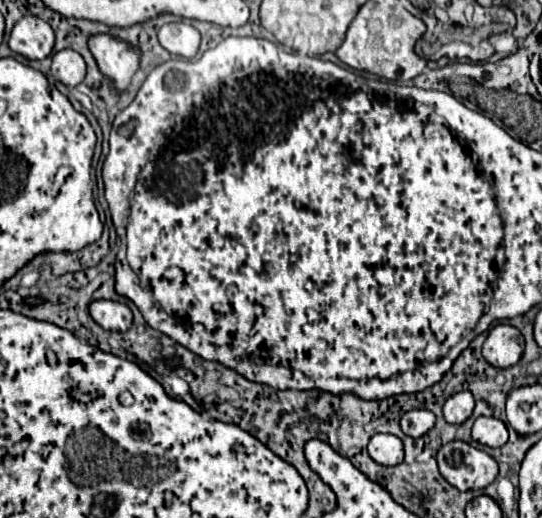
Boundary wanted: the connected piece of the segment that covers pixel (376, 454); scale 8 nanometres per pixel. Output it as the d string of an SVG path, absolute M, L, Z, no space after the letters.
M377 433L369 441L369 455L379 465L397 465L403 461L403 443L399 437L389 433Z

